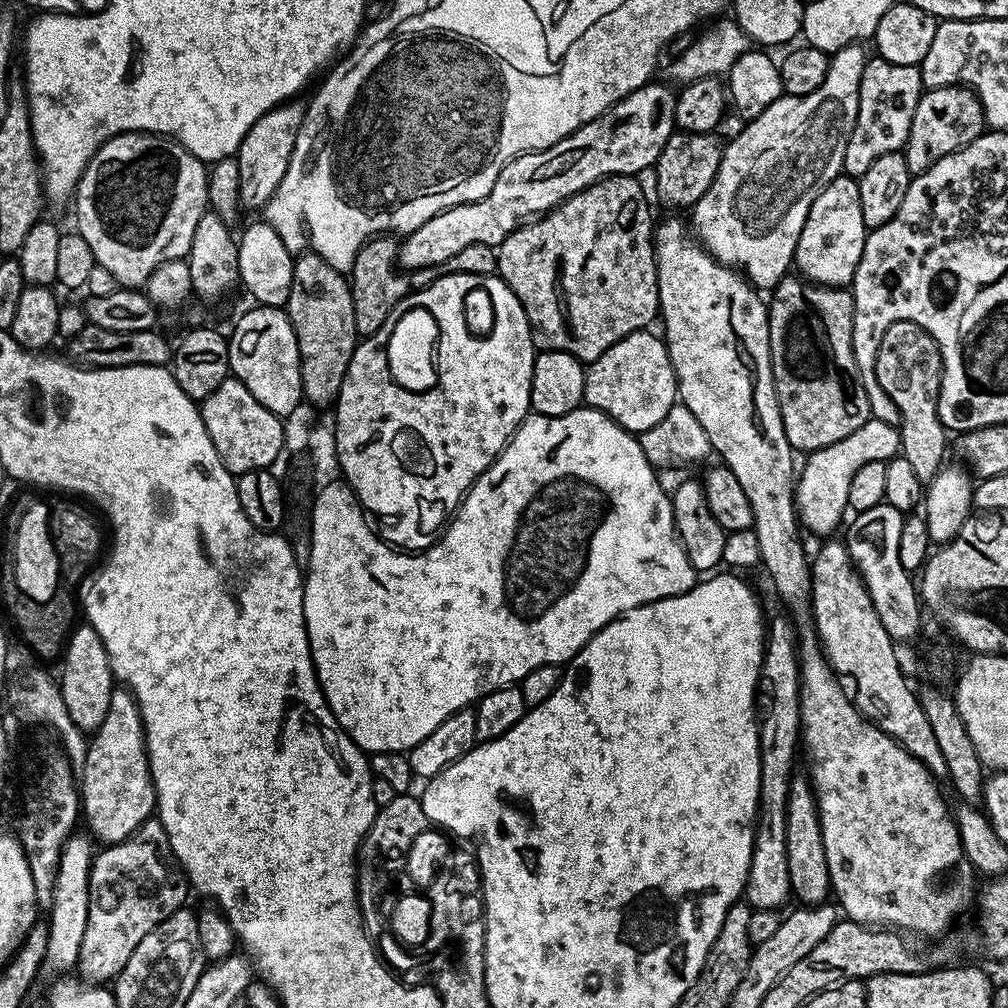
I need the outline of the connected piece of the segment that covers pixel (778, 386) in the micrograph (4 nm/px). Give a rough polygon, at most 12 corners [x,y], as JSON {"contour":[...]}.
{"contour":[[782,277],[774,390],[797,453],[870,419],[852,294]]}

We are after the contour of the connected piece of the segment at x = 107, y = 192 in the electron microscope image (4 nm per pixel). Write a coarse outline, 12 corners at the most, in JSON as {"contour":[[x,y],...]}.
{"contour":[[151,132],[111,136],[76,224],[119,287],[187,257],[208,168]]}

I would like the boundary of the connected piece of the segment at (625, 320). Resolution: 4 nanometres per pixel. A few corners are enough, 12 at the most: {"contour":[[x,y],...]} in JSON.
{"contour":[[607,176],[521,224],[498,275],[532,343],[591,362],[660,310],[654,219]]}

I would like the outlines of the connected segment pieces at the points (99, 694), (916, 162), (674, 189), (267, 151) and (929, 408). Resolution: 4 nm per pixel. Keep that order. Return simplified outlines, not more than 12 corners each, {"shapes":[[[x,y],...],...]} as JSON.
{"shapes":[[[77,627],[58,683],[74,726],[91,734],[114,677],[102,638]],[[959,84],[921,95],[902,149],[913,174],[983,136],[984,111]],[[673,132],[654,165],[656,196],[691,209],[724,153],[716,132]],[[305,105],[271,108],[235,157],[240,202],[263,209],[286,174]],[[918,322],[886,326],[878,386],[900,452],[927,486],[945,463],[940,347]]]}

